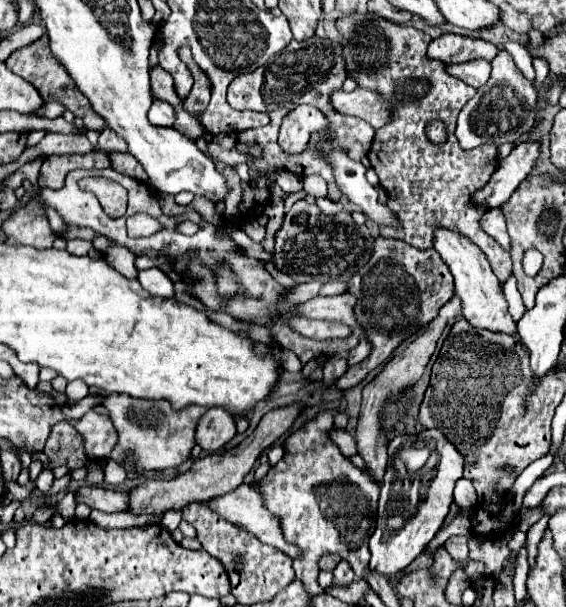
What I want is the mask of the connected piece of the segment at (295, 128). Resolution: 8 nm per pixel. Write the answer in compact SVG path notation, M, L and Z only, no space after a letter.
M314 106L294 108L282 122L280 128L280 146L288 154L302 152L314 132L328 132L328 120Z

